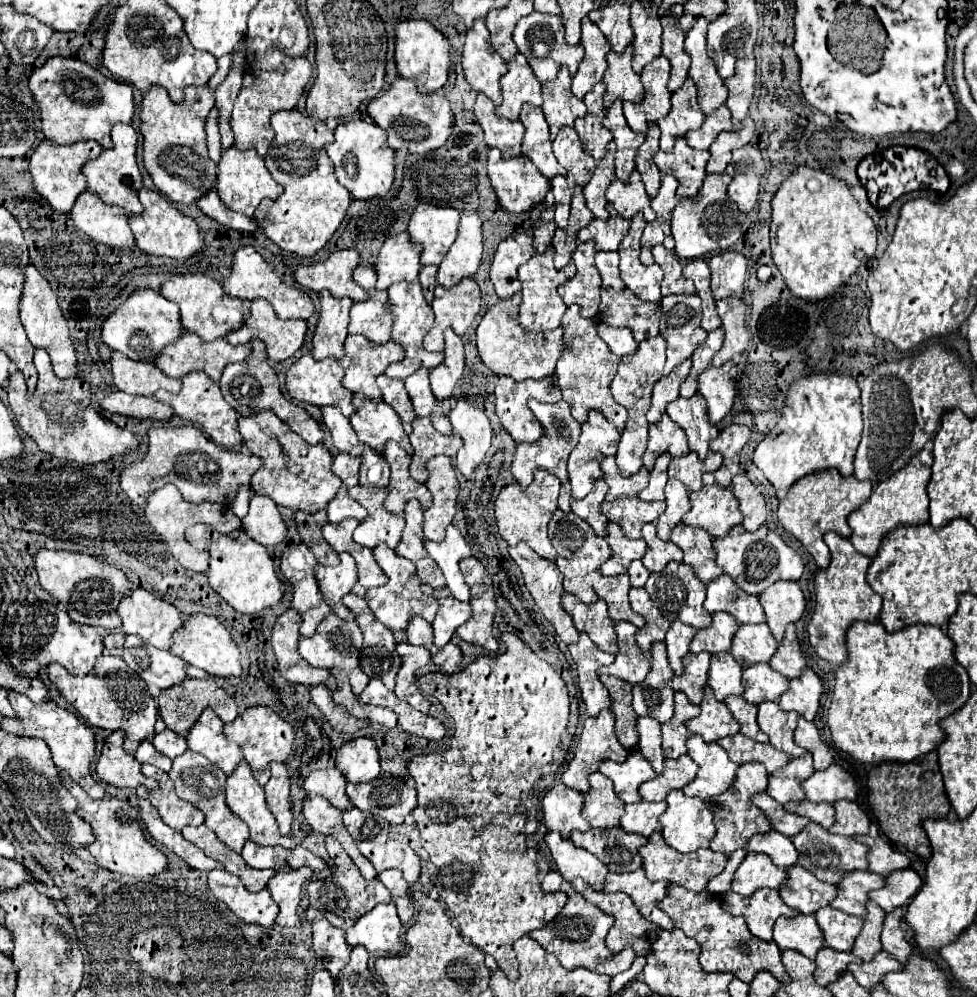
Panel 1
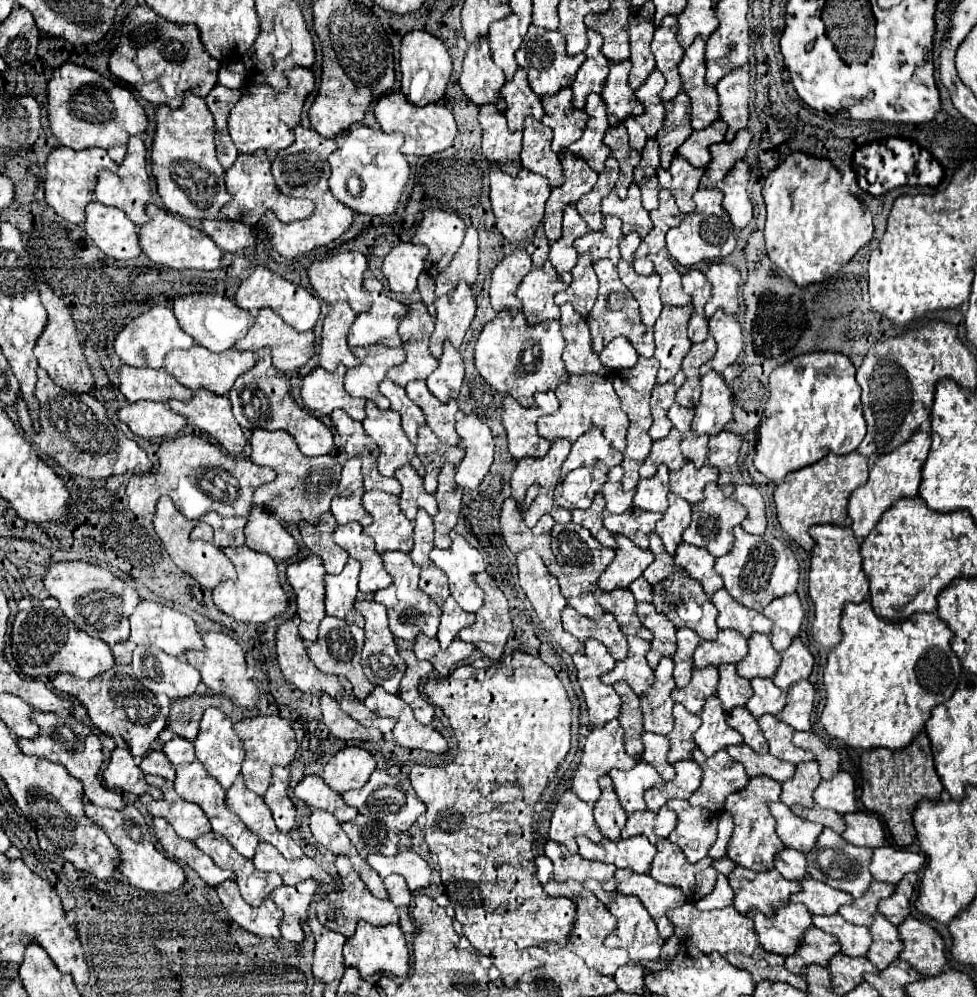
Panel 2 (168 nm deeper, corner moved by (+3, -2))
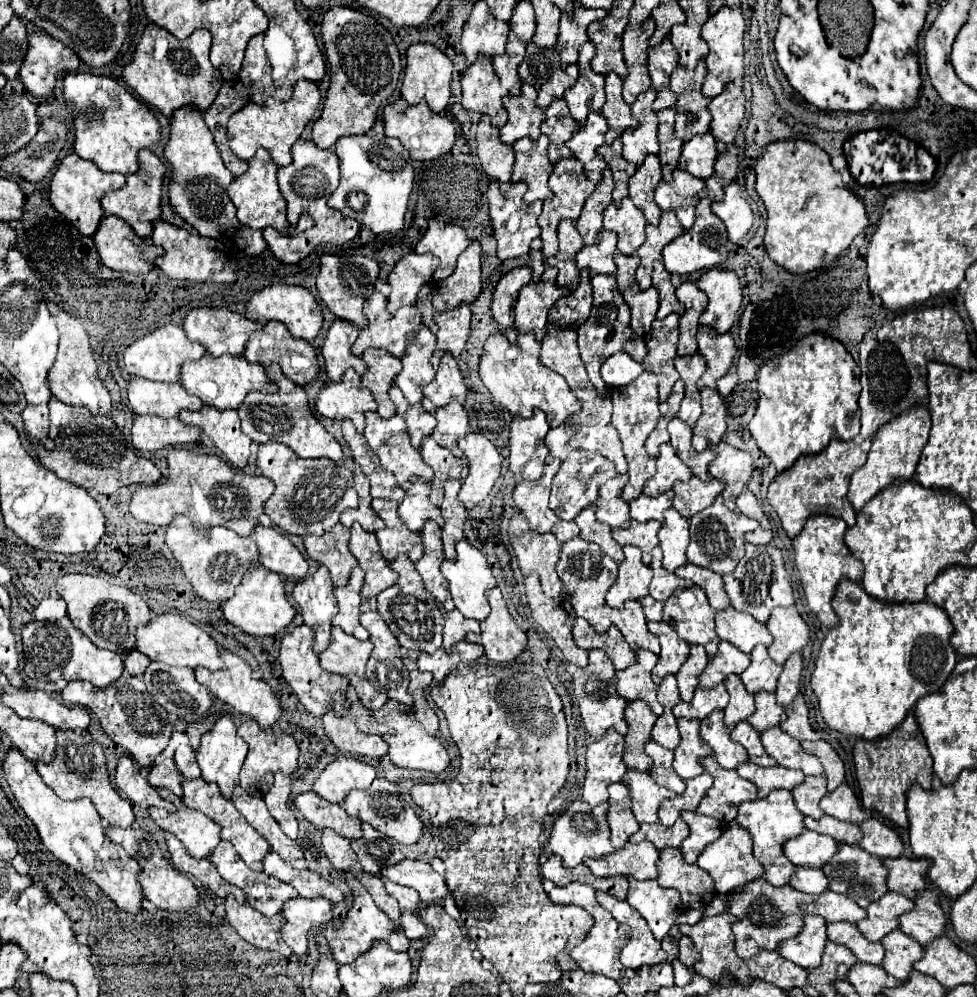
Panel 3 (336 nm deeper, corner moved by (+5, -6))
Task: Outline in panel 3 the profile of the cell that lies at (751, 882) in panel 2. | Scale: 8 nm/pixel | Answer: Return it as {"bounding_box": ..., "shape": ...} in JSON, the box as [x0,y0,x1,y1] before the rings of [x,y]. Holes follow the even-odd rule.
{"bounding_box":[728,879,814,959],"shape":[[[754,879],[744,887],[730,891],[728,901],[730,901],[728,913],[738,919],[736,923],[732,923],[732,931],[736,937],[736,953],[742,959],[750,959],[762,949],[778,951],[784,939],[796,937],[804,927],[804,913],[800,911],[800,905],[814,901],[814,897],[800,893],[790,885],[772,887],[766,879]]]}

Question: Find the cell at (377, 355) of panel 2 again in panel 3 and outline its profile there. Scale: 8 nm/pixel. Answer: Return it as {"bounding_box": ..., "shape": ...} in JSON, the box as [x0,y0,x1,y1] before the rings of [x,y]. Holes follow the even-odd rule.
{"bounding_box":[360,349,402,419],"shape":[[[366,349],[362,359],[366,361],[368,371],[362,375],[360,383],[374,393],[376,403],[378,403],[378,413],[384,419],[388,419],[396,413],[396,407],[388,397],[388,389],[392,387],[392,381],[400,373],[402,363],[400,359],[396,359],[384,349]]]}

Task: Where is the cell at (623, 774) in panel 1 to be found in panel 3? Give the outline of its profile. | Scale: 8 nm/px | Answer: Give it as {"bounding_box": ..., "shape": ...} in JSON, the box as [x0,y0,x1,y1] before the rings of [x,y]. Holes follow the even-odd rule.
{"bounding_box":[624,771,676,823],"shape":[[[628,771],[624,783],[630,785],[632,797],[632,813],[638,823],[656,823],[658,807],[664,799],[672,799],[676,793],[660,787],[650,773]]]}

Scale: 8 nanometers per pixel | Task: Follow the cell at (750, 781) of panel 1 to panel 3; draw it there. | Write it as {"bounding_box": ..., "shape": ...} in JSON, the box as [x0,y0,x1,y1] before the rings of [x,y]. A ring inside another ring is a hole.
{"bounding_box":[738,791,806,887],"shape":[[[772,791],[768,797],[764,799],[754,799],[754,801],[746,801],[740,805],[738,809],[738,823],[750,831],[752,839],[754,839],[754,857],[762,863],[762,867],[766,869],[766,881],[770,881],[772,885],[780,887],[780,885],[788,885],[790,877],[796,871],[796,865],[782,853],[782,847],[788,839],[798,837],[806,827],[804,827],[804,815],[796,809],[792,793],[790,791]]]}

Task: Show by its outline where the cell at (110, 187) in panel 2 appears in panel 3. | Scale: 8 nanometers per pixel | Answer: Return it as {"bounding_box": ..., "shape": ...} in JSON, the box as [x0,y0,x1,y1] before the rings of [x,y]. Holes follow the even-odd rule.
{"bounding_box":[102,149,166,239],"shape":[[[142,149],[140,151],[140,171],[134,175],[128,175],[126,185],[120,191],[112,191],[102,197],[104,211],[124,219],[136,231],[138,237],[142,239],[150,237],[154,221],[160,221],[160,201],[162,201],[164,177],[166,177],[166,165],[152,151]]]}

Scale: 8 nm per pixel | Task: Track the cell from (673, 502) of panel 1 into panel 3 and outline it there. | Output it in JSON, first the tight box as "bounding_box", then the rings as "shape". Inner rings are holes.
{"bounding_box":[658,507,690,573],"shape":[[[674,507],[666,511],[666,521],[658,533],[660,549],[664,551],[664,569],[674,573],[686,563],[686,547],[690,543],[688,519],[682,517]]]}

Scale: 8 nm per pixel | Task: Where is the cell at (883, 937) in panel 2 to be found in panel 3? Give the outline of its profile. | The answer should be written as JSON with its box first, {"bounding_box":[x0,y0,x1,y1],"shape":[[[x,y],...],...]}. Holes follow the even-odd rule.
{"bounding_box":[882,929,924,981],"shape":[[[900,929],[888,933],[882,941],[886,949],[886,957],[882,967],[900,981],[906,981],[914,971],[914,963],[924,957],[924,947],[912,937],[904,935]]]}

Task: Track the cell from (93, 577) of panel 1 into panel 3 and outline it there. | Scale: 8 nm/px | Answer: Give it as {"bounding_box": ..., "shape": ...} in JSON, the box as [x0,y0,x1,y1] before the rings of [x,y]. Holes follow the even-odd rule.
{"bounding_box":[56,575,152,653],"shape":[[[64,575],[56,583],[56,591],[68,605],[68,617],[92,643],[114,653],[128,653],[136,649],[136,639],[130,633],[130,623],[148,623],[152,619],[148,603],[122,585],[112,585],[96,575]]]}

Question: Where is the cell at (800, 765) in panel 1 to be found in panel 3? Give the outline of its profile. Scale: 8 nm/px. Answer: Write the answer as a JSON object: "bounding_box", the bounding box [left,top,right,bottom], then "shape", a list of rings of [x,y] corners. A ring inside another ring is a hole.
{"bounding_box":[792,775,826,819],"shape":[[[820,775],[820,777],[806,777],[804,783],[800,783],[800,787],[792,789],[792,795],[794,795],[794,801],[796,801],[796,807],[812,817],[812,819],[820,819],[824,815],[824,811],[818,807],[820,799],[826,795],[826,777]]]}

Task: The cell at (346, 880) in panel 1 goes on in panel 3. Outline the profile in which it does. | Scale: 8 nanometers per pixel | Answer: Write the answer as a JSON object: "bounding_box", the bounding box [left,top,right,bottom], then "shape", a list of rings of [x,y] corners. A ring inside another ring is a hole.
{"bounding_box":[324,901,410,965],"shape":[[[354,901],[342,927],[338,927],[334,933],[324,933],[332,951],[334,951],[334,959],[338,961],[338,965],[346,965],[346,963],[354,963],[354,959],[358,959],[364,951],[368,951],[376,941],[386,941],[394,951],[402,951],[406,953],[410,947],[410,941],[406,939],[402,927],[394,925],[384,911],[380,911],[380,907],[376,907],[372,901]]]}

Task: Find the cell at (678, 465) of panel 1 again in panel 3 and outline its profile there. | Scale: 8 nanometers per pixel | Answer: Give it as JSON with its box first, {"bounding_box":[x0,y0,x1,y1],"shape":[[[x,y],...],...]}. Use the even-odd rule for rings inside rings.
{"bounding_box":[674,477,724,519],"shape":[[[692,477],[688,483],[676,483],[674,485],[674,507],[690,519],[698,511],[704,511],[714,503],[714,499],[724,491],[724,483],[718,479],[702,481],[698,477]]]}

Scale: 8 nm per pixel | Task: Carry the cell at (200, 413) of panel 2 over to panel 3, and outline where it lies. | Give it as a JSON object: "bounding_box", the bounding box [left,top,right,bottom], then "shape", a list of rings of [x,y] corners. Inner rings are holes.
{"bounding_box":[180,405,252,469],"shape":[[[204,405],[200,411],[182,411],[180,419],[188,425],[200,427],[232,467],[244,469],[248,465],[252,441],[242,433],[236,411],[218,411],[216,407]]]}

